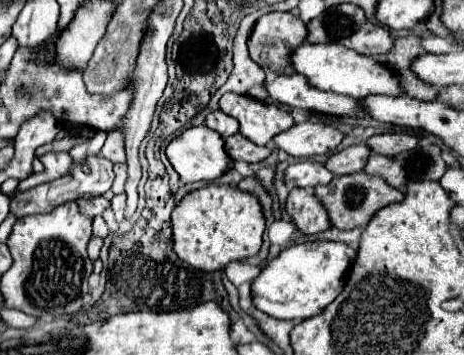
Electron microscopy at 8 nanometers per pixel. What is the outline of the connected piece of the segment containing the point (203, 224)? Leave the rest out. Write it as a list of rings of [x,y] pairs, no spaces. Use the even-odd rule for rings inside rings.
[[[207,185],[187,193],[171,213],[173,249],[191,267],[199,271],[223,271],[231,261],[253,257],[261,249],[265,231],[263,209],[251,193],[229,185]]]

